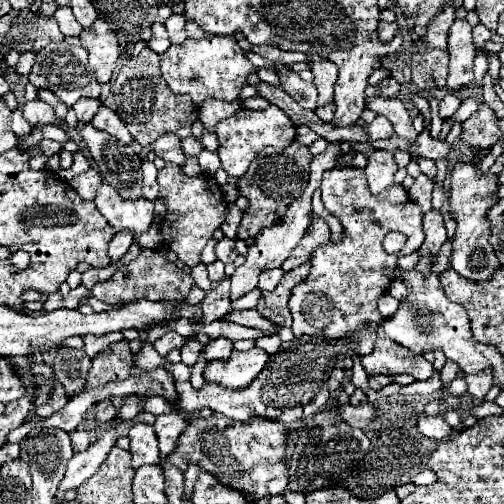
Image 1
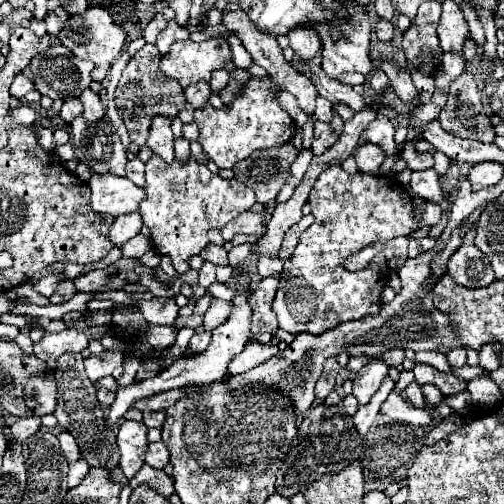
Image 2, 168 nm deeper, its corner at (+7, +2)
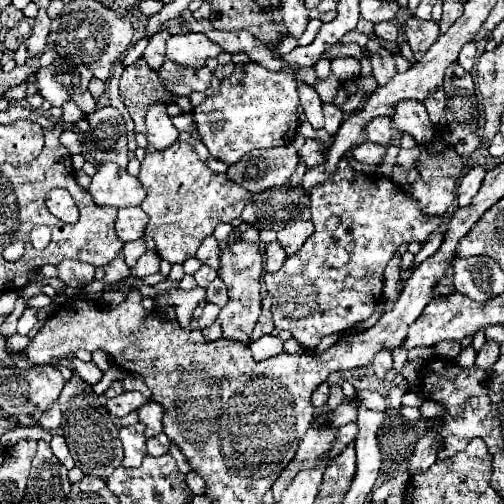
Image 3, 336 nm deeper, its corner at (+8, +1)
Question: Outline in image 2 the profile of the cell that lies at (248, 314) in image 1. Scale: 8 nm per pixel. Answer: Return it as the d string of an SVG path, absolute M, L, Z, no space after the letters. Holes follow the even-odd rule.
M213 300L213 302L211 302L211 306L209 306L209 310L205 312L203 328L205 328L205 330L213 330L213 328L221 326L221 324L227 320L227 316L231 314L231 308L233 308L233 304L231 304L231 302Z

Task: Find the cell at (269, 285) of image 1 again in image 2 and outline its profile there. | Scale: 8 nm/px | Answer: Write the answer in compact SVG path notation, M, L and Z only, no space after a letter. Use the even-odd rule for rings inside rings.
M275 256L275 258L259 258L259 264L257 264L257 268L259 268L259 274L265 278L265 276L277 276L277 274L281 274L281 270L283 270L283 262Z

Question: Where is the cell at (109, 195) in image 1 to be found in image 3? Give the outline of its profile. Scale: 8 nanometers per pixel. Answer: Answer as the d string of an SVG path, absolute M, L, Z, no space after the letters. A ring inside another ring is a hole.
M116 163L98 165L88 191L96 205L110 205L116 209L140 205L146 195L140 181L128 175L128 171L118 167Z

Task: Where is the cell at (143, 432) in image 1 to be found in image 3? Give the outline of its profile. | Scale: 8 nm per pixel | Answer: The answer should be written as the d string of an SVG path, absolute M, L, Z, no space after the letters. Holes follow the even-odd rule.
M134 423L128 427L120 427L120 441L124 445L124 467L140 467L144 455L146 455L146 437L144 437L144 425Z

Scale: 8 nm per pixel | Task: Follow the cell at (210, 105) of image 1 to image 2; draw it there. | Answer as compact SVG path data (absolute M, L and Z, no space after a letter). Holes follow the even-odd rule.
M199 82L199 84L193 84L189 88L185 88L185 98L191 106L195 108L201 108L209 102L209 82Z

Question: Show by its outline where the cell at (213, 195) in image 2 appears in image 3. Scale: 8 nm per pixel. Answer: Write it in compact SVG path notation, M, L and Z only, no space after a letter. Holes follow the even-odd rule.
M172 143L164 151L146 147L146 157L138 173L138 181L146 189L142 211L148 213L150 221L144 235L152 237L156 251L170 263L184 263L196 253L204 237L212 235L220 221L230 223L240 217L246 201L252 197L244 187L230 181L224 173L212 173L208 165L196 155L190 143Z

